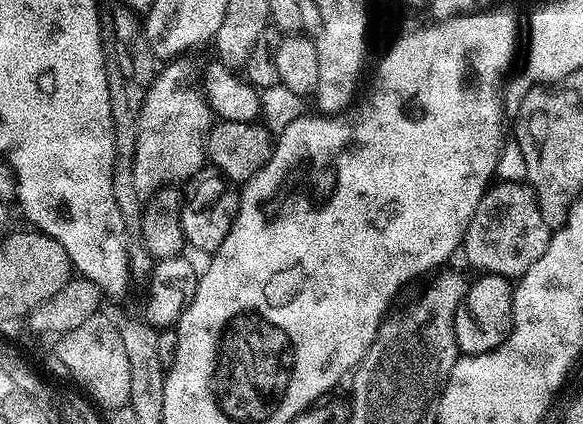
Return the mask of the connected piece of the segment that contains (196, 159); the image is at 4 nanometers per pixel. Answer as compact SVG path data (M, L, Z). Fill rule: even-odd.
M186 57L168 61L156 73L141 104L133 156L133 185L140 196L155 194L163 186L194 179L207 162L207 131L213 125L213 111L202 89L187 90L191 70Z

